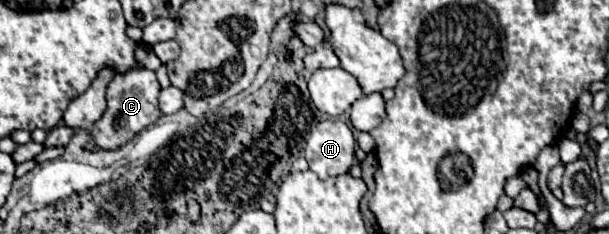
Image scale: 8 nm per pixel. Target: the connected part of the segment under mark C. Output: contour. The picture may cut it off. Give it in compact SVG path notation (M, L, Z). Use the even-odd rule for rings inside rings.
M135 67L125 73L117 73L115 79L107 87L107 109L101 119L93 125L91 135L95 143L103 149L119 149L123 143L131 141L141 129L155 123L161 117L157 95L159 95L159 81L153 71L143 67Z

